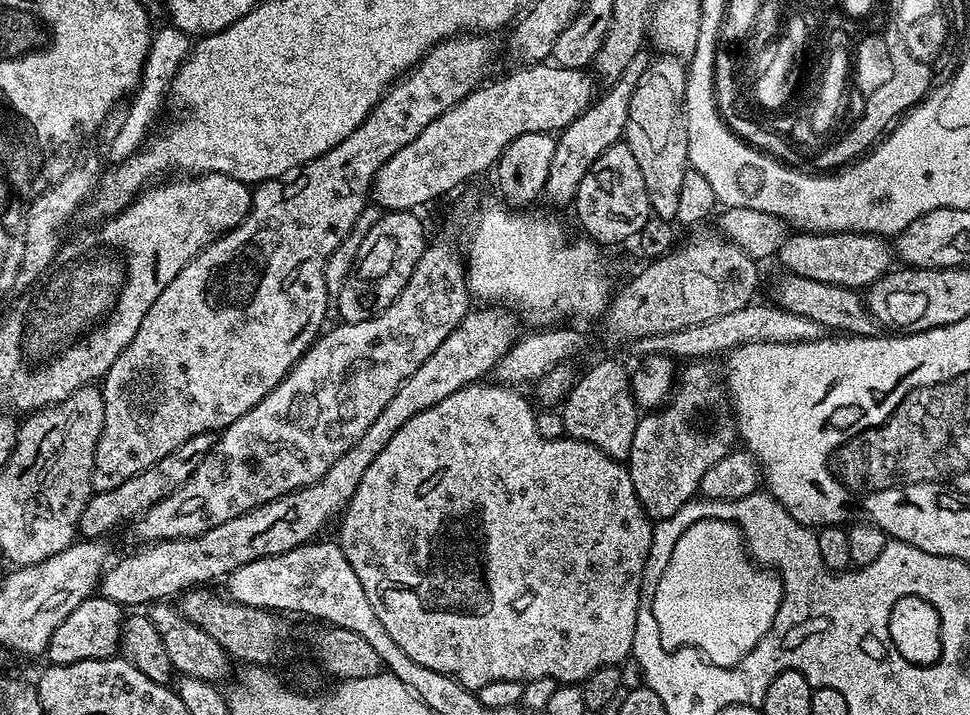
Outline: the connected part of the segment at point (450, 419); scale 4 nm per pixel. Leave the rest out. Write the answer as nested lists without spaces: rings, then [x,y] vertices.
[[[488,382],[467,384],[462,390],[450,394],[450,398],[442,398],[442,402],[430,406],[430,410],[422,410],[422,414],[410,418],[410,422],[406,422],[398,429],[394,434],[394,438],[390,438],[388,445],[380,451],[378,458],[374,458],[374,462],[370,462],[370,466],[366,466],[366,474],[362,474],[362,478],[358,482],[358,490],[354,490],[354,494],[342,513],[342,519],[339,521],[339,524],[341,524],[338,543],[340,549],[346,554],[346,562],[350,562],[354,574],[358,574],[358,582],[362,582],[362,590],[366,590],[366,598],[370,598],[370,606],[374,606],[374,614],[378,614],[382,626],[386,626],[386,634],[390,634],[390,638],[394,638],[394,642],[398,642],[398,646],[402,646],[402,650],[406,650],[406,654],[410,654],[410,658],[414,658],[414,662],[418,662],[430,670],[438,670],[442,674],[453,676],[463,688],[473,690],[479,690],[479,688],[486,686],[490,682],[502,682],[503,680],[527,682],[538,678],[550,678],[555,680],[557,685],[580,684],[587,676],[594,674],[599,668],[623,665],[623,660],[627,661],[632,655],[634,626],[636,625],[638,606],[640,605],[642,570],[646,566],[646,554],[650,554],[650,542],[652,541],[654,524],[653,521],[648,519],[644,508],[638,502],[634,482],[630,482],[628,469],[621,461],[611,460],[605,452],[598,450],[585,440],[573,440],[571,438],[547,440],[536,429],[536,416],[532,413],[527,398],[520,393],[523,391],[519,387],[499,382],[484,383]]]

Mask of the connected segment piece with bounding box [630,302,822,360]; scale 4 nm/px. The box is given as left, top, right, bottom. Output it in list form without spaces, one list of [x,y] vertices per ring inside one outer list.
[[[753,302],[742,306],[742,310],[734,310],[734,314],[722,314],[710,322],[702,322],[698,326],[690,326],[686,330],[678,330],[670,334],[654,334],[650,338],[631,341],[630,348],[640,358],[645,356],[686,356],[688,360],[708,358],[714,352],[726,354],[739,344],[749,344],[755,340],[772,342],[794,342],[795,340],[819,340],[822,330],[818,322],[810,322],[810,318],[802,318],[800,314],[790,314],[784,308],[777,308],[771,302],[759,304]]]

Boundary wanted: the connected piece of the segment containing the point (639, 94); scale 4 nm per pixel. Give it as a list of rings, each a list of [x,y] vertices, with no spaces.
[[[662,56],[658,59],[649,65],[631,96],[623,137],[642,170],[651,213],[663,220],[675,221],[683,175],[690,166],[688,128],[683,111],[687,69],[677,57]]]

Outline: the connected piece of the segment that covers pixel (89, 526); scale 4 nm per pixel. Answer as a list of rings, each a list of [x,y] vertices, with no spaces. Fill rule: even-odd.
[[[203,432],[190,438],[190,442],[178,446],[178,450],[166,454],[162,462],[142,470],[142,474],[134,474],[134,478],[122,482],[122,486],[114,486],[114,490],[96,492],[86,502],[86,510],[82,512],[79,535],[90,540],[98,540],[107,537],[107,532],[114,531],[119,524],[124,524],[127,520],[132,522],[143,516],[164,496],[174,494],[174,490],[182,487],[194,474],[194,470],[198,470],[198,466],[214,445],[216,436],[211,432]]]

